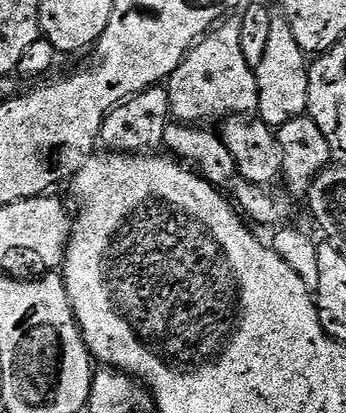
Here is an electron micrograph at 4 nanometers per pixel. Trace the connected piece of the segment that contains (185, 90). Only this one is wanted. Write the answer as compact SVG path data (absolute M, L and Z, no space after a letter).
M226 19L209 30L169 76L169 112L186 125L220 123L226 117L253 115L259 107L257 75L249 68L239 40L239 20Z

